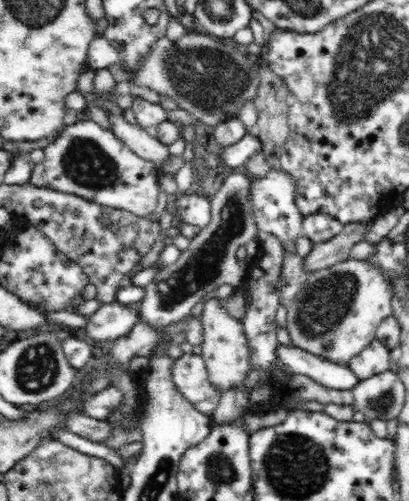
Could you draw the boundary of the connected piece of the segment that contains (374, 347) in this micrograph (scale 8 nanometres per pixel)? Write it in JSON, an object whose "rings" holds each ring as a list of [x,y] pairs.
{"rings":[[[375,339],[372,344],[369,344],[368,348],[355,356],[348,366],[356,374],[358,381],[363,381],[389,370],[390,355],[391,350]]]}

